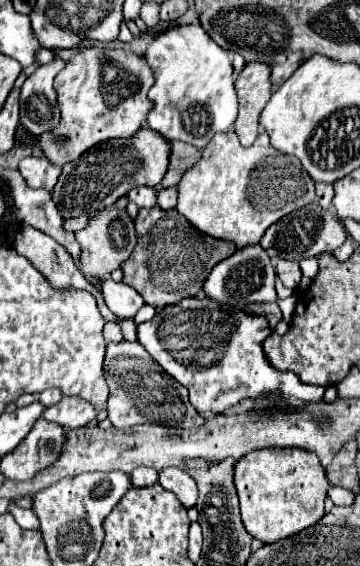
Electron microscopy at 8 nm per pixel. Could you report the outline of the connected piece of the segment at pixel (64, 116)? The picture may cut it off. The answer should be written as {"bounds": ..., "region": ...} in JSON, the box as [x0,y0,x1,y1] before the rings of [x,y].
{"bounds":[19,47,153,191],"region":[[[85,47],[77,51],[65,69],[55,77],[57,103],[61,111],[59,125],[53,131],[41,133],[37,143],[43,157],[25,157],[19,171],[29,187],[51,191],[61,175],[63,165],[79,159],[87,149],[109,139],[131,139],[147,121],[151,99],[147,97],[153,85],[153,73],[143,55],[125,49]]]}

